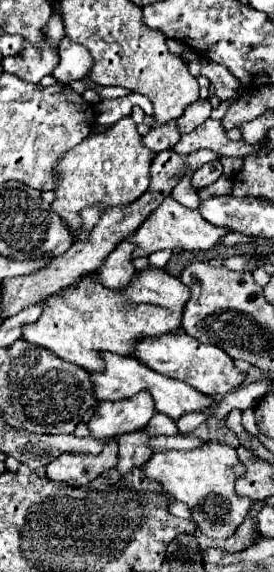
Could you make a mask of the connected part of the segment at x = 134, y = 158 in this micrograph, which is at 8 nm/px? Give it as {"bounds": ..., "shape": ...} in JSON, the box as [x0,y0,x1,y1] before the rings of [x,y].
{"bounds":[51,117,155,237],"shape":[[[131,117],[117,121],[111,129],[103,133],[93,133],[89,139],[83,139],[79,145],[71,147],[53,167],[57,177],[57,187],[53,189],[55,201],[51,203],[53,211],[65,221],[71,235],[77,237],[81,223],[81,209],[97,205],[105,207],[125,207],[139,199],[149,187],[149,167],[155,153],[141,145],[141,135]]]}

